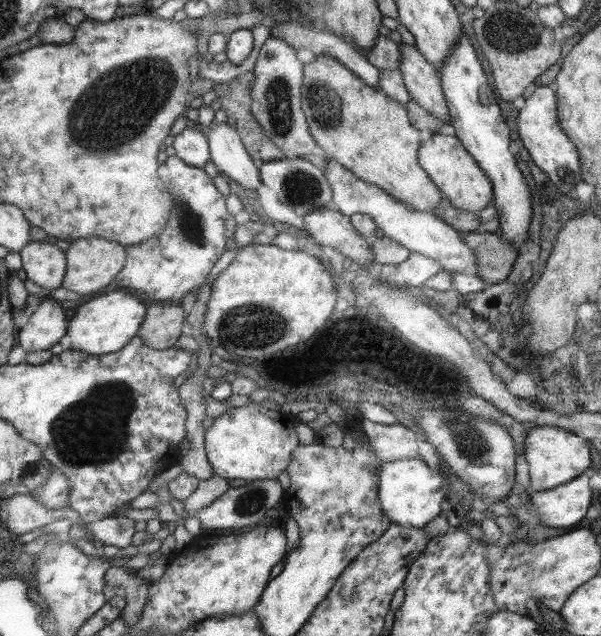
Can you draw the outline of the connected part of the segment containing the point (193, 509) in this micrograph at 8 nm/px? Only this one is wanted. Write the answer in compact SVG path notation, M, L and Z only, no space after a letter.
M214 474L206 480L197 481L196 490L186 500L182 501L187 519L193 519L193 515L212 504L214 500L222 496L229 488L225 478L220 478Z

